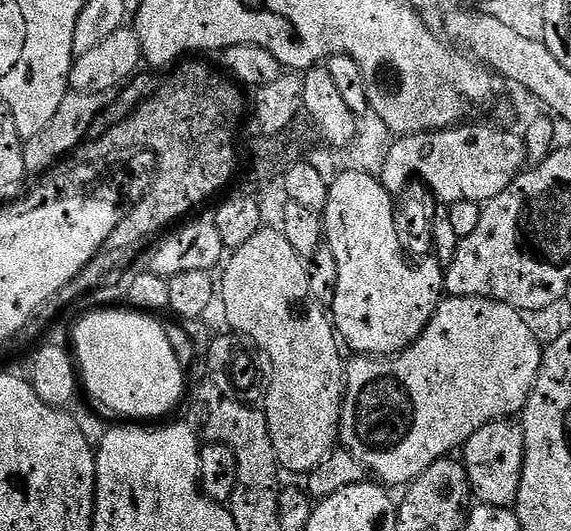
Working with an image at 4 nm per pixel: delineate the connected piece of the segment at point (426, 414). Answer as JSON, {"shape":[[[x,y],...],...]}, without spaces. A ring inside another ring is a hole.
{"shape":[[[458,295],[445,298],[436,307],[432,319],[426,325],[426,329],[410,344],[405,351],[399,351],[396,355],[360,355],[356,360],[349,362],[346,367],[346,386],[344,389],[344,405],[340,409],[340,438],[343,450],[351,451],[352,455],[364,463],[369,472],[372,471],[381,484],[401,483],[407,485],[426,473],[434,461],[451,456],[463,448],[464,443],[482,425],[493,423],[495,419],[506,419],[521,414],[534,389],[534,381],[540,372],[542,358],[542,343],[536,340],[534,332],[528,328],[528,323],[521,312],[516,311],[510,305],[500,303],[496,299],[479,299],[476,295]]]}

